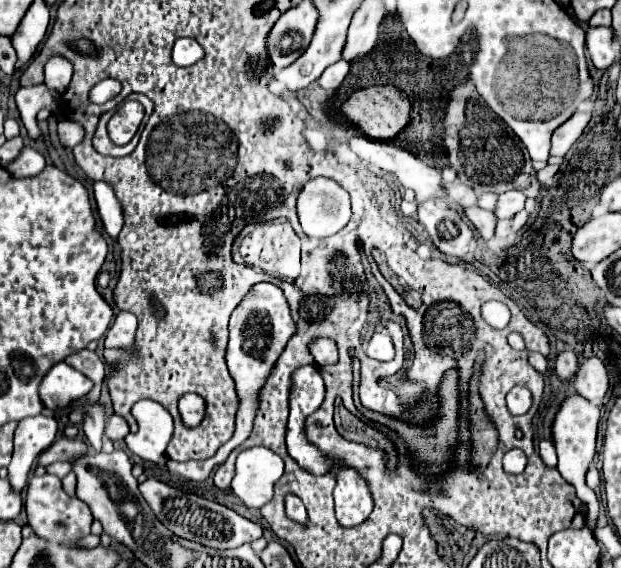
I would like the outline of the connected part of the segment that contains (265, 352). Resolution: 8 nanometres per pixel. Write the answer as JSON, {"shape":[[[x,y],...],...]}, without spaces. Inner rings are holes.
{"shape":[[[268,282],[256,284],[248,296],[240,302],[240,306],[232,312],[230,318],[230,342],[226,348],[226,364],[230,375],[236,383],[236,391],[240,399],[240,405],[235,417],[235,431],[232,438],[223,444],[210,460],[187,462],[167,461],[170,472],[192,480],[192,482],[204,482],[218,466],[226,461],[229,454],[242,445],[250,436],[253,422],[258,410],[258,394],[264,388],[270,370],[276,366],[276,360],[284,352],[288,340],[296,334],[296,322],[292,320],[288,300],[284,292]]]}

